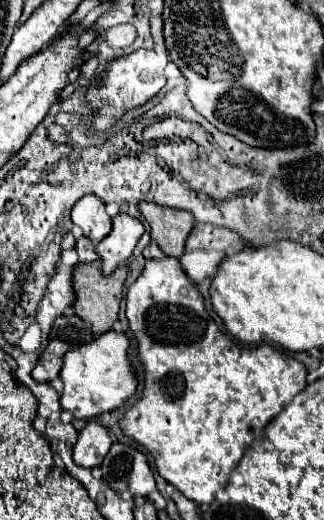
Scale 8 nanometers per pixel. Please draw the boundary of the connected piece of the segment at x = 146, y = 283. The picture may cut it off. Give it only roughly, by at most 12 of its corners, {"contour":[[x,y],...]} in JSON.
{"contour":[[180,260],[126,316],[146,368],[120,426],[212,504],[306,388],[306,366],[218,330]]}

